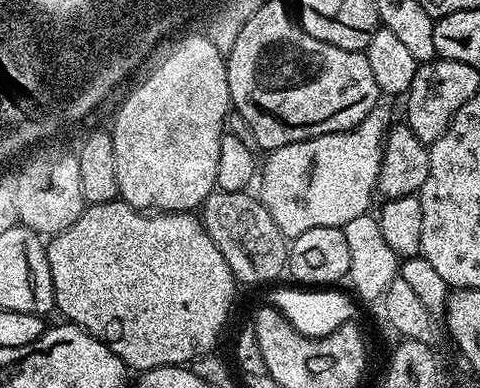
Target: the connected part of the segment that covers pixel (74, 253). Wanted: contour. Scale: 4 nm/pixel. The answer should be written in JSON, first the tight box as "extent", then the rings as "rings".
{"extent":[47,199,237,371],"rings":[[[116,199],[104,205],[87,205],[83,214],[68,229],[54,234],[50,238],[47,245],[47,258],[49,259],[49,271],[53,275],[55,309],[63,316],[60,318],[66,319],[70,324],[83,329],[107,345],[131,371],[156,369],[166,365],[186,366],[196,357],[210,354],[214,350],[211,348],[219,341],[219,332],[222,331],[227,316],[231,313],[231,296],[234,295],[235,288],[237,288],[237,282],[234,275],[231,274],[229,263],[225,263],[225,255],[221,255],[217,243],[213,243],[213,239],[207,234],[207,228],[194,212],[140,211],[122,199]]]}

